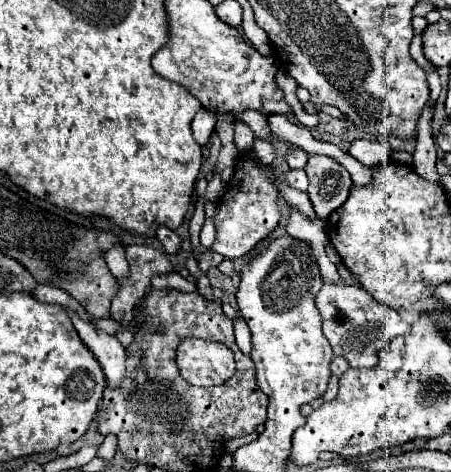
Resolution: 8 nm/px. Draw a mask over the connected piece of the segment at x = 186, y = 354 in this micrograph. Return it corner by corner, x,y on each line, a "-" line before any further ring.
181,338
177,348
179,374
193,386
217,386
231,378
235,360
221,342
207,342
199,338

